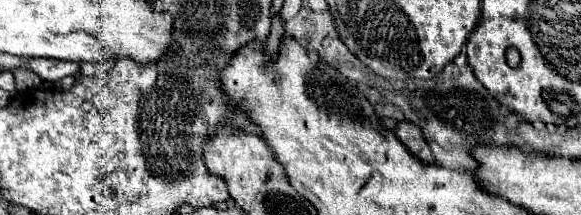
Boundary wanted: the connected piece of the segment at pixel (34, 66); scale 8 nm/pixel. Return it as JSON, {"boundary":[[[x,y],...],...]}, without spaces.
{"boundary":[[[33,58],[29,60],[29,70],[37,72],[43,80],[61,80],[65,76],[77,76],[81,70],[81,64],[77,62],[63,62],[63,60],[51,60],[51,58]]]}

